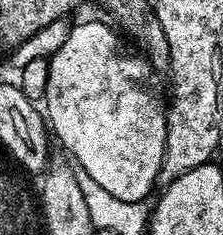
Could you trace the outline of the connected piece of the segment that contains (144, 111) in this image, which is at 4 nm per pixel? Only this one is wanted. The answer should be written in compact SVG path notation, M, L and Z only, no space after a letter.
M83 21L80 25L72 24L70 26L65 43L61 43L61 47L47 61L47 70L49 71L49 83L47 84L47 96L45 98L45 104L47 104L45 117L49 122L49 129L54 140L56 137L68 149L66 152L73 158L74 164L78 168L89 171L90 177L97 183L101 183L101 187L105 187L105 191L109 191L109 195L117 195L117 199L122 201L146 202L148 200L147 196L151 193L151 188L156 188L159 179L161 159L165 155L165 135L167 134L167 111L164 102L159 102L158 95L147 90L147 80L153 76L151 62L147 60L142 52L130 53L119 42L118 35L105 22Z

